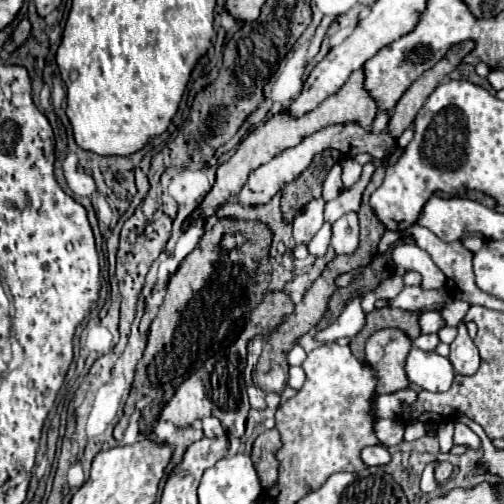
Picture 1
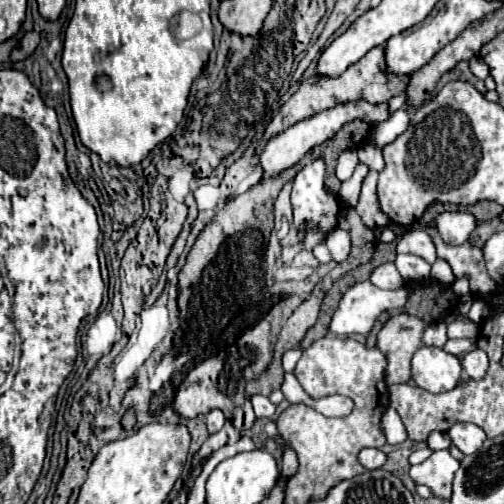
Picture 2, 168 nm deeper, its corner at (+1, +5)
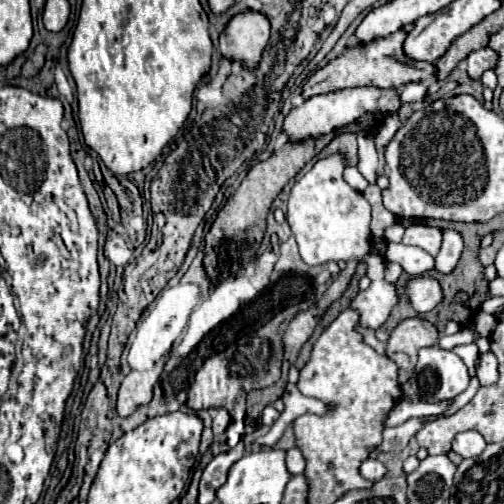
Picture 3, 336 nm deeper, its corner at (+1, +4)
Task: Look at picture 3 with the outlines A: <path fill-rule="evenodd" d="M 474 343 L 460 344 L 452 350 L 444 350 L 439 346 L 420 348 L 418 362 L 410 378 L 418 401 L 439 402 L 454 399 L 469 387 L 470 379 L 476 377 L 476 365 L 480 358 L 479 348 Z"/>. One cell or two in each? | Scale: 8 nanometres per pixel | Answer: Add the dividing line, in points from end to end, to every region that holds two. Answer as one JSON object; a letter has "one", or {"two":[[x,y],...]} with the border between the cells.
{"A":{"two":[[452,350],[463,362],[470,378]]}}

